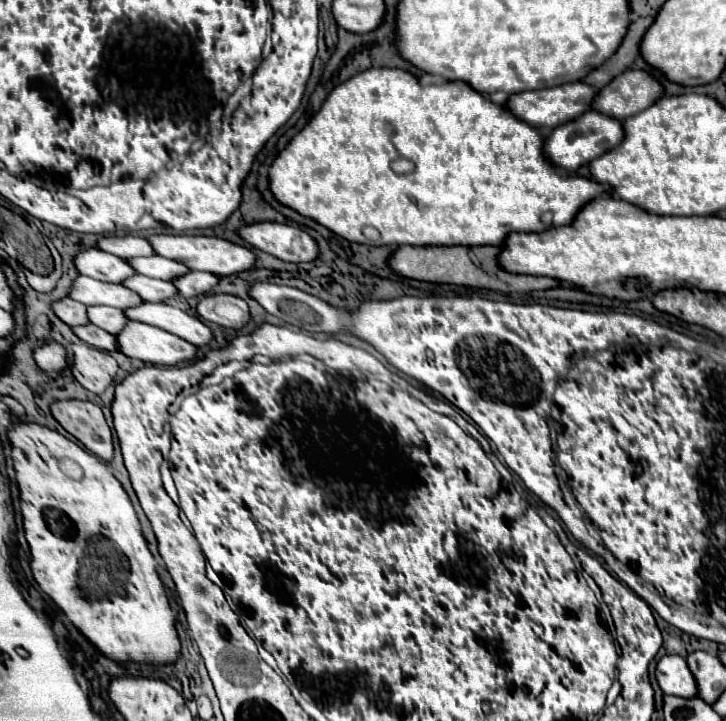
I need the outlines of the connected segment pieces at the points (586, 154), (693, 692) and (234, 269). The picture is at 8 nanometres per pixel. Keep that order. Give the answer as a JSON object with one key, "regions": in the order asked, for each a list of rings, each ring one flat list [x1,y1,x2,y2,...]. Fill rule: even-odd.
{"regions":[[[590,109,590,111,582,113,580,117,576,117,574,121,552,129,550,135,546,137,546,143,544,143,544,155,556,167,566,169,566,171,576,171,578,167,594,161,602,153,614,149,614,145,620,145,622,137,624,137,622,121,618,121,618,119,610,117,610,115,604,115,600,111]],[[664,655,656,667,656,679,666,695,684,699,698,695,698,683,694,681,690,667,686,665,686,659,680,655]],[[152,235,148,237,148,241,152,243,156,255,180,261,184,265,188,265,192,271,210,271,216,275,234,275,234,273,242,273,248,271,256,265,256,255,252,249,220,239,220,237,200,237,200,235]]]}

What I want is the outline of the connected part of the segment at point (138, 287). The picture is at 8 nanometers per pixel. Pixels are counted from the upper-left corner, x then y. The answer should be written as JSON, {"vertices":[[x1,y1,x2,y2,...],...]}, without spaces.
{"vertices":[[134,275,134,277,126,279,124,285,128,289,136,291,144,301,154,301,154,303,160,303,168,297,178,295,178,289,174,289,172,281,160,281,160,279,152,279,152,277,144,277,144,275]]}

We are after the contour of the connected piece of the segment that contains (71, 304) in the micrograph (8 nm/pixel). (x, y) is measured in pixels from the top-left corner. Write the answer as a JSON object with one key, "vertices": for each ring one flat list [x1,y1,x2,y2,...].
{"vertices":[[70,297,56,301,56,303,52,305,52,309,54,309,54,313,56,313,64,323,68,323,68,325,72,325,72,327,76,327,76,325,88,325,88,321,86,321,86,305,78,303,78,301,70,299]]}

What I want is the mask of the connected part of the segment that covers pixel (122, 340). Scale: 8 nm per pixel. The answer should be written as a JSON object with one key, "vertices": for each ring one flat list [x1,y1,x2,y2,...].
{"vertices":[[130,321,118,335,118,351,158,365,178,365,196,357,196,347,186,339,138,321]]}

